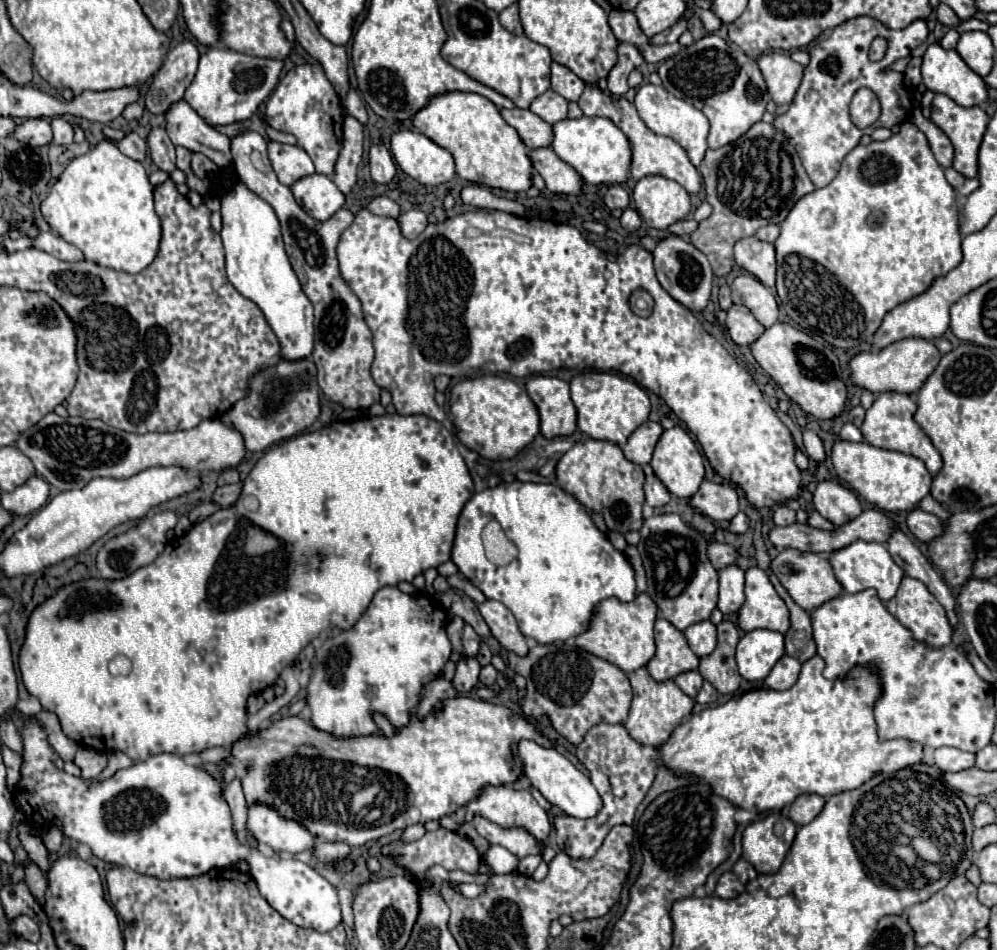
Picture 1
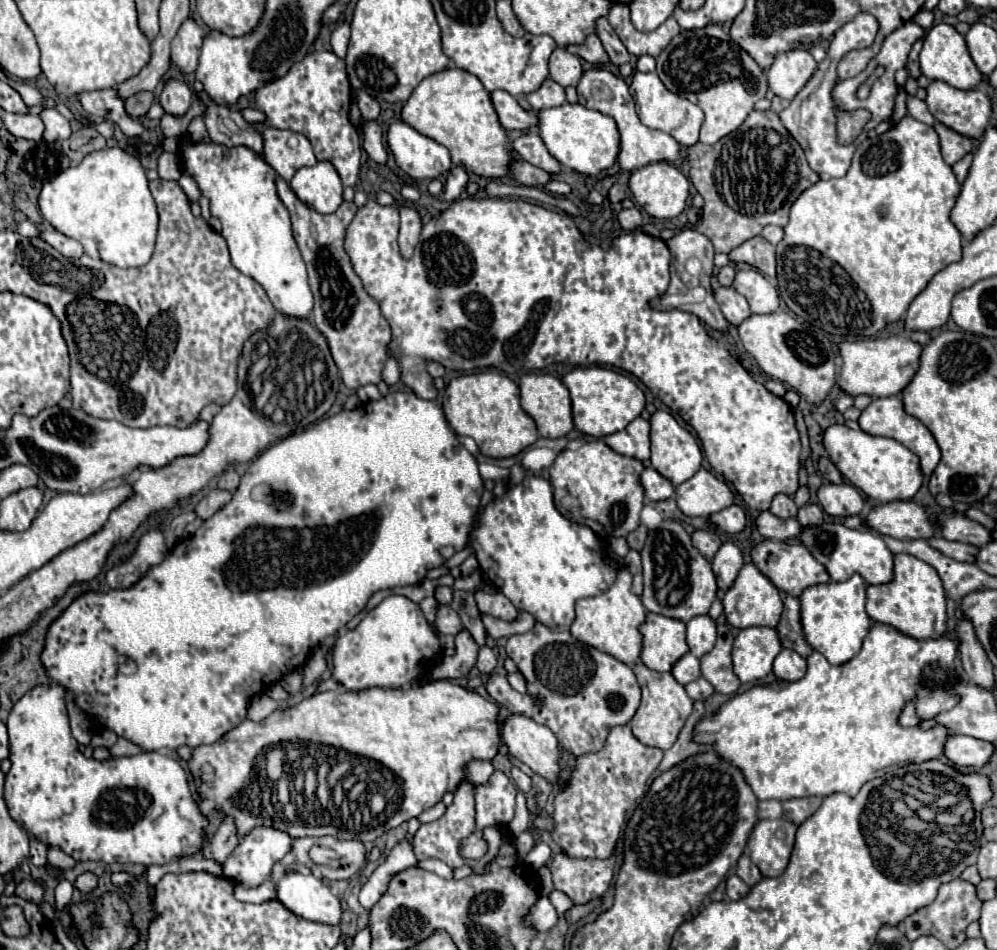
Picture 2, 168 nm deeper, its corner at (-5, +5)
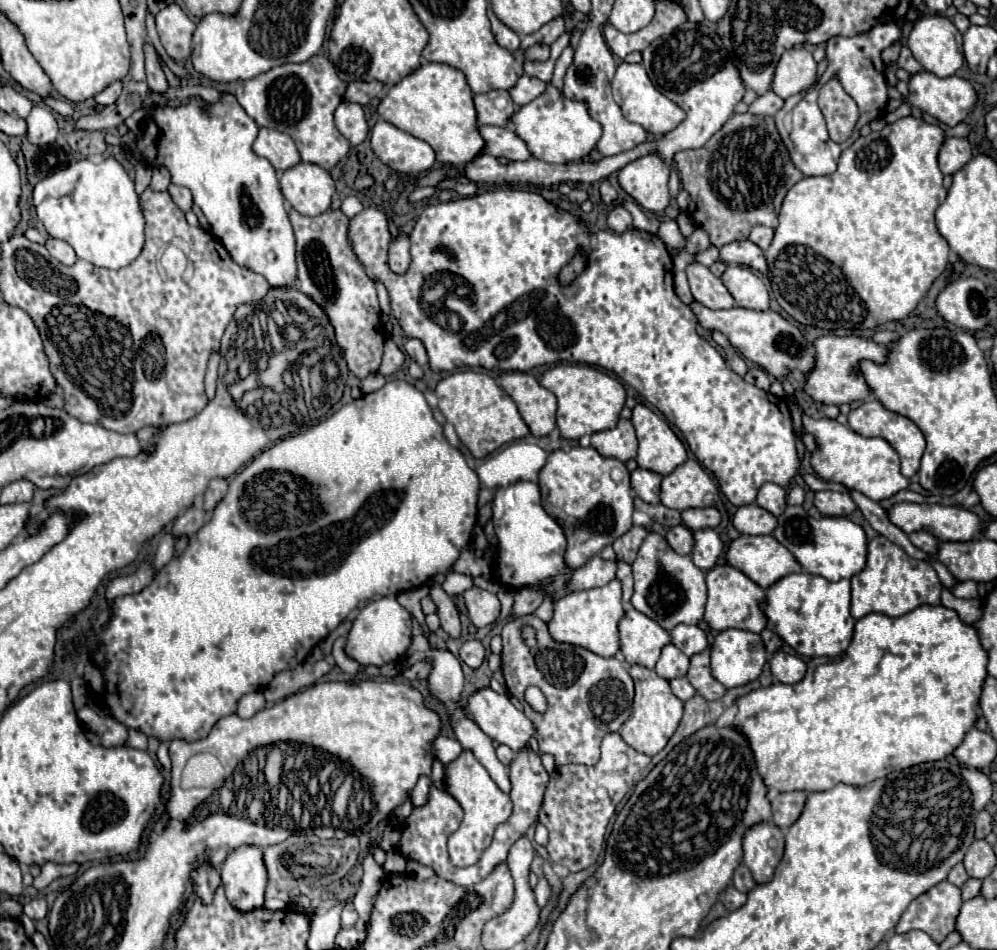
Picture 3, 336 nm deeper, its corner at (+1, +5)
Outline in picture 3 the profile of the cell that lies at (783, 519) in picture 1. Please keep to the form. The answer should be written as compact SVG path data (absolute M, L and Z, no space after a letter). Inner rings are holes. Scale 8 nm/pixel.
M764 483L758 491L756 505L770 511L772 515L780 515L784 511L784 505L786 505L786 489L776 485L776 483Z

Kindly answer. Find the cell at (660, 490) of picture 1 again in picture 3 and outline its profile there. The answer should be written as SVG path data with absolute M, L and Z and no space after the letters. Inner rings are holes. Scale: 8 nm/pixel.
M634 469L630 473L630 483L632 483L632 489L636 491L636 495L646 501L646 503L660 503L660 481L662 477L658 473L652 473L648 469Z

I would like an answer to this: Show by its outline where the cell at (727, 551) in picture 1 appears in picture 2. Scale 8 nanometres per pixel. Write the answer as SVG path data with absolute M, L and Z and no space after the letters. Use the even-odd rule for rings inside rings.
M694 531L692 537L694 537L694 545L698 545L698 551L700 551L708 561L714 559L714 555L718 553L718 549L720 549L720 545L722 545L720 537L718 537L716 533L712 533L712 531Z

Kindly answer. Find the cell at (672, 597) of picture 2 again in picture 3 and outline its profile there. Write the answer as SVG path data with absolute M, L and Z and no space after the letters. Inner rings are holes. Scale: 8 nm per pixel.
M648 533L638 551L636 561L632 563L632 573L634 595L630 601L634 609L650 619L656 619L656 623L662 629L672 631L678 623L696 625L698 621L702 621L706 601L704 571L692 563L690 555L678 555L672 549L668 549L668 543L662 535Z

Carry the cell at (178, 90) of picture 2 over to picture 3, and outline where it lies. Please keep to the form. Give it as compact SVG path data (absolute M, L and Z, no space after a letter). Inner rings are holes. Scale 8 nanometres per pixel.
M150 41L144 43L144 57L146 57L146 79L148 79L148 87L154 93L164 93L168 89L168 81L166 81L166 75L162 71L160 57L158 57L158 53L152 47Z

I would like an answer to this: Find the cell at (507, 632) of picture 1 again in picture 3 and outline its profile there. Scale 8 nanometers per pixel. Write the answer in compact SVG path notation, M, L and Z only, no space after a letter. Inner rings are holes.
M470 587L462 593L468 617L474 627L486 627L494 623L500 615L500 601L494 593L488 593L480 587Z

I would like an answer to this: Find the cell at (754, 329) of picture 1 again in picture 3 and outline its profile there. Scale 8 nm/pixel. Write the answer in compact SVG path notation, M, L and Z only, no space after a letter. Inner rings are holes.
M690 263L686 267L692 297L710 309L730 309L734 299L724 283L702 263Z

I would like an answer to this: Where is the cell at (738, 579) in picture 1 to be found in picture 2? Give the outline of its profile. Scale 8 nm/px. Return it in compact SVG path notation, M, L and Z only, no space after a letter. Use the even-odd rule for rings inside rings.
M724 543L722 549L716 553L716 557L712 559L712 569L716 575L718 589L726 593L734 585L742 567L744 567L742 551L732 543Z

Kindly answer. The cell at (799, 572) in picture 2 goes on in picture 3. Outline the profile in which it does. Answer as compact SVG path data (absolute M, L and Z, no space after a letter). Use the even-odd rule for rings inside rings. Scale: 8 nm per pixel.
M740 535L728 545L726 561L762 589L768 589L768 585L784 577L784 573L802 571L792 553L788 553L772 535Z

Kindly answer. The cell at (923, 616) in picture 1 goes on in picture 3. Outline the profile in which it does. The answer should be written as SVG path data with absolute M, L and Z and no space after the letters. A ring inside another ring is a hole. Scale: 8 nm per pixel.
M878 535L868 543L864 569L852 577L850 615L854 619L860 619L874 611L874 613L884 613L888 617L900 617L924 603L938 605L940 591L942 591L942 583L936 571L926 561L912 559L910 555L904 553L902 547Z

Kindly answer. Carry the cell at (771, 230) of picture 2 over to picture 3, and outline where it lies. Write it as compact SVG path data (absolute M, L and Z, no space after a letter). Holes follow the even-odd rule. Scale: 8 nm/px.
M758 225L758 227L754 227L752 231L750 231L750 241L752 243L756 243L762 251L766 251L768 249L768 245L772 243L772 237L774 237L774 229L770 229L770 227L764 227L764 225Z

